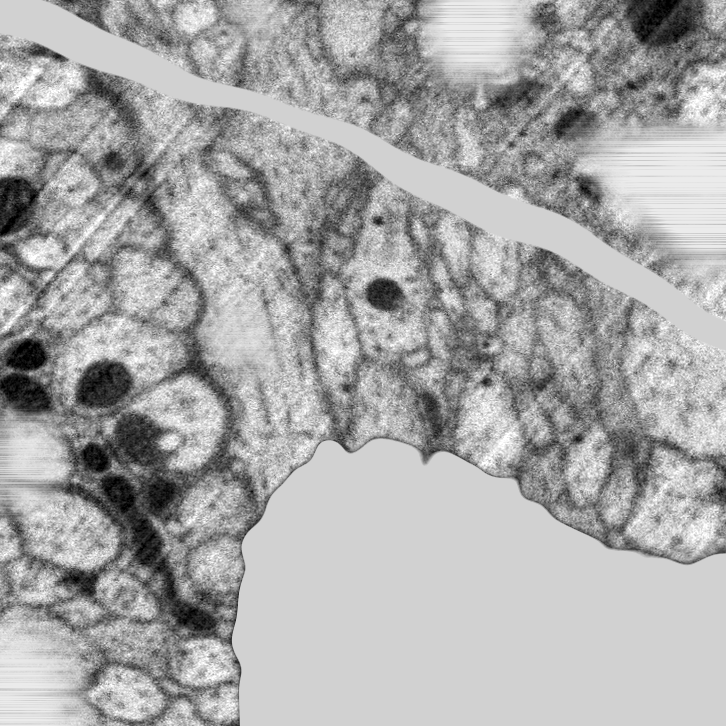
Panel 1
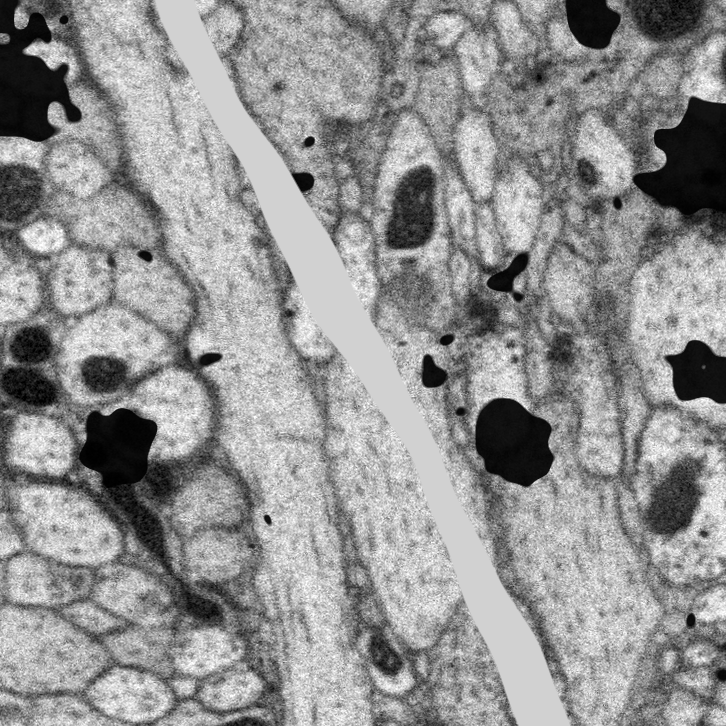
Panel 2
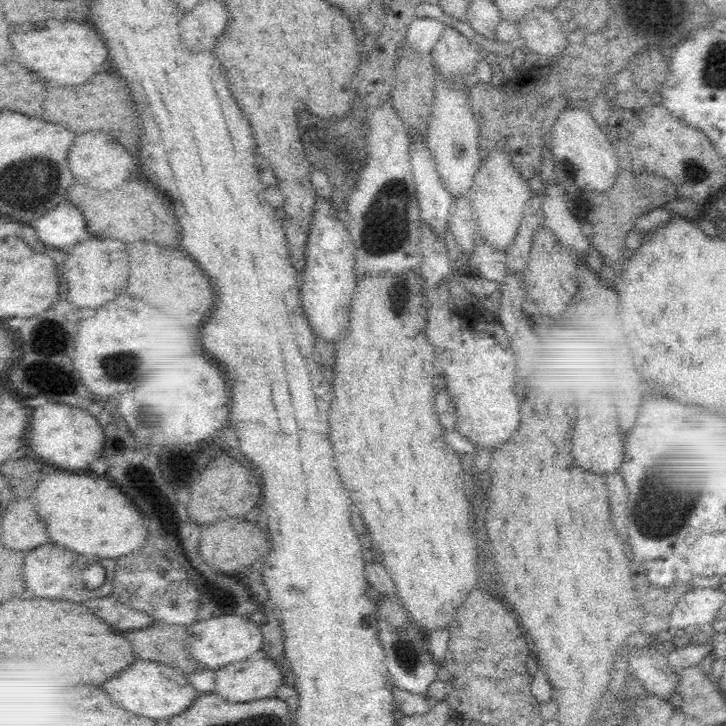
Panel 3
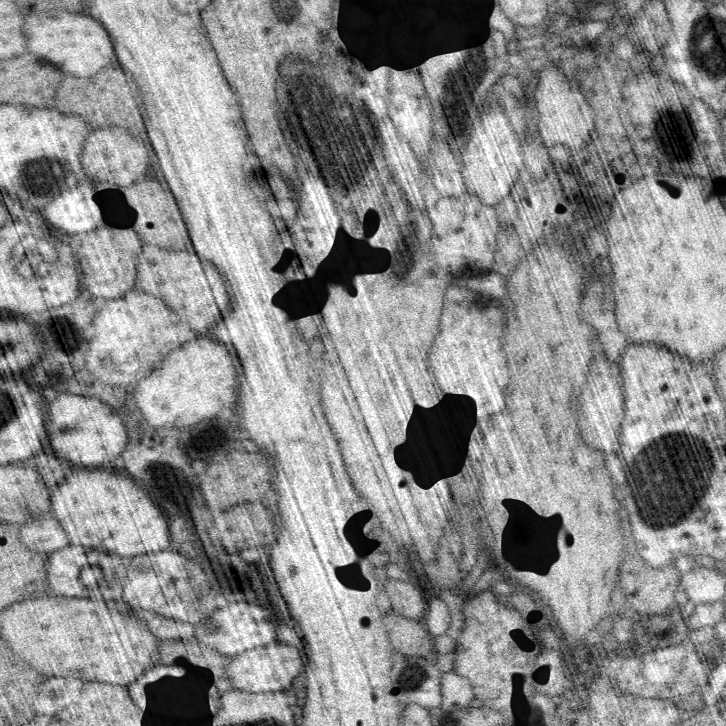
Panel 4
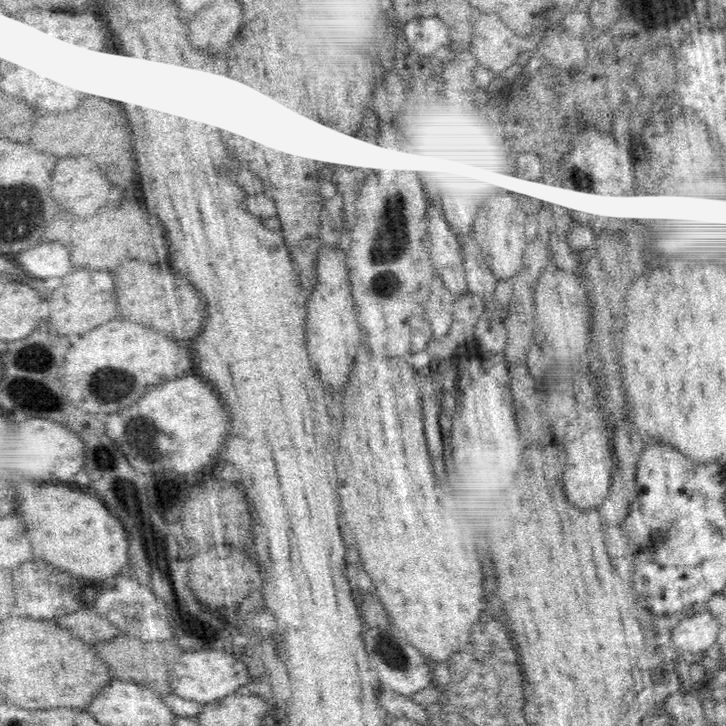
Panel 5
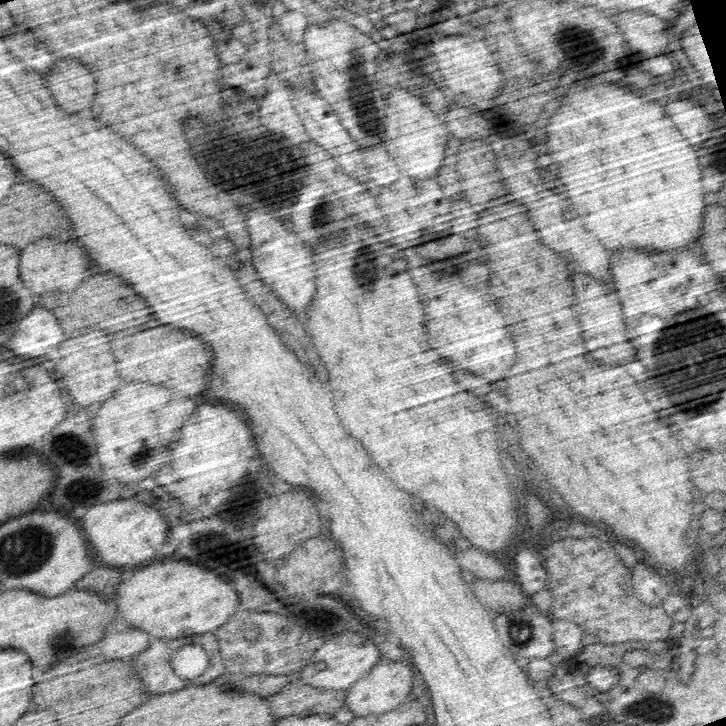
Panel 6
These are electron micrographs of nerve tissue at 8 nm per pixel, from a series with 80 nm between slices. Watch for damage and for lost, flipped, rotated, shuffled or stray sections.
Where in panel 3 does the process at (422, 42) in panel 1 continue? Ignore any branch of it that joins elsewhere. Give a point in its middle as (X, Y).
(423, 34)

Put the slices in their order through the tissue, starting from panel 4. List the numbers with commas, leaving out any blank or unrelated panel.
4, 6, 3, 2, 5, 1

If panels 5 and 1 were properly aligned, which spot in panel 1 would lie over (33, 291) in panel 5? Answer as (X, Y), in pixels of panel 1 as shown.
(33, 280)

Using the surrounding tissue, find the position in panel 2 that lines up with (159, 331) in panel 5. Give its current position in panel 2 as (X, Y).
(149, 321)

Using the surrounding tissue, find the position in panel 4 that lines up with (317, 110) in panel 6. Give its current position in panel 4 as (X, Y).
(414, 111)

